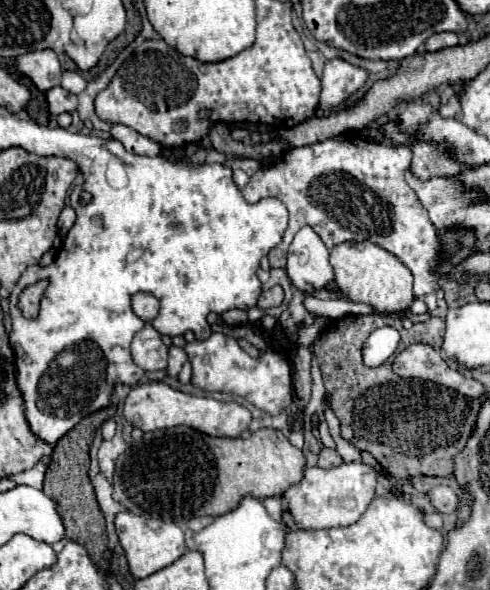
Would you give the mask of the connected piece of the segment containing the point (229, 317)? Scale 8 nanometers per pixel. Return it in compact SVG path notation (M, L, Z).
M229 310L221 318L227 324L247 324L247 312L245 310Z

